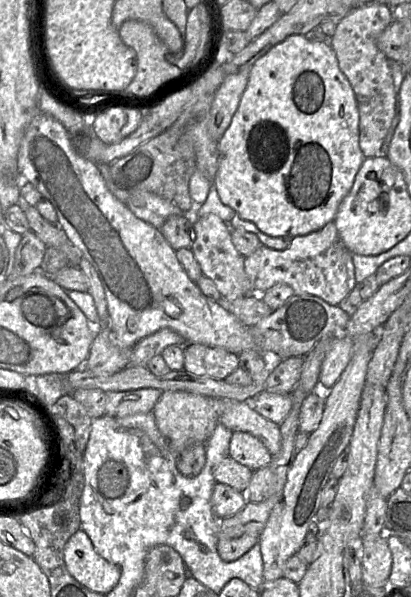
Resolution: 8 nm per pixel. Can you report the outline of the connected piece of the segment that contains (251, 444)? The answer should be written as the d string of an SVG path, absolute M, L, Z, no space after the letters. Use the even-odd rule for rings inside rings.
M242 431L232 433L229 456L252 471L269 466L273 460L273 456L259 438Z

